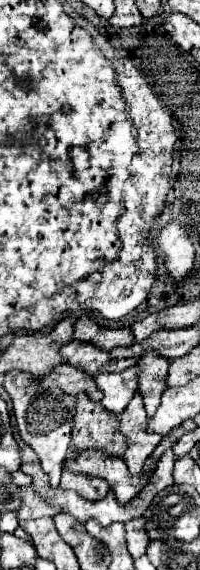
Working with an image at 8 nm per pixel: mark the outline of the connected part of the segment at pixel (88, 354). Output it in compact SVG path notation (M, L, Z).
M75 340L61 348L61 356L67 360L69 366L75 366L89 376L97 376L97 372L107 372L107 370L125 370L129 366L135 366L139 360L139 358L115 360L109 356L109 352L103 352L91 344Z

